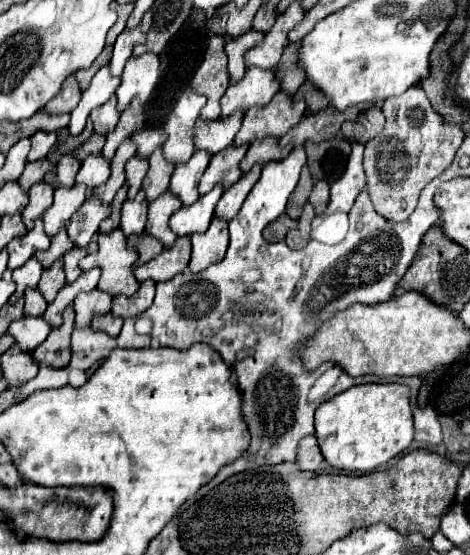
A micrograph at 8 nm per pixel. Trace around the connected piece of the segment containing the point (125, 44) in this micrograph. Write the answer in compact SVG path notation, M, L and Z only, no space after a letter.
M136 27L132 31L122 31L114 43L114 51L112 51L112 59L110 59L110 75L112 77L120 77L126 61L130 59L130 55L134 53L134 47L144 45L146 37L144 33Z

